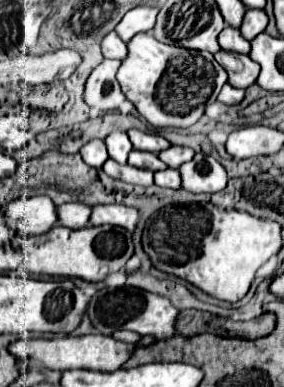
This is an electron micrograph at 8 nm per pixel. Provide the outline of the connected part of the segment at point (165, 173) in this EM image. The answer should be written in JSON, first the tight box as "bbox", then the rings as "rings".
{"bbox":[154,168,180,188],"rings":[[[174,168],[154,172],[154,184],[164,186],[164,188],[180,188],[180,172]]]}

